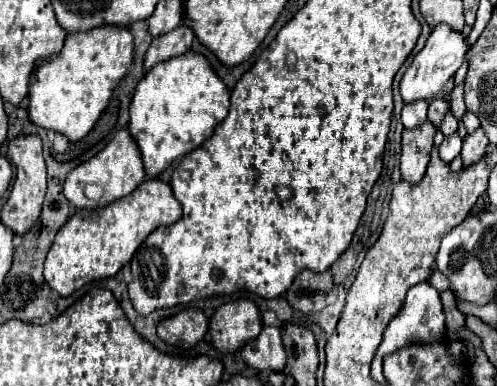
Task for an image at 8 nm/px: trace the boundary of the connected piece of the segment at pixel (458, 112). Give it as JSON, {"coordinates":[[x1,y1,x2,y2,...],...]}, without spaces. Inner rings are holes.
{"coordinates":[[463,82,457,84,451,92,451,112,459,120,465,114,465,100,463,100]]}

